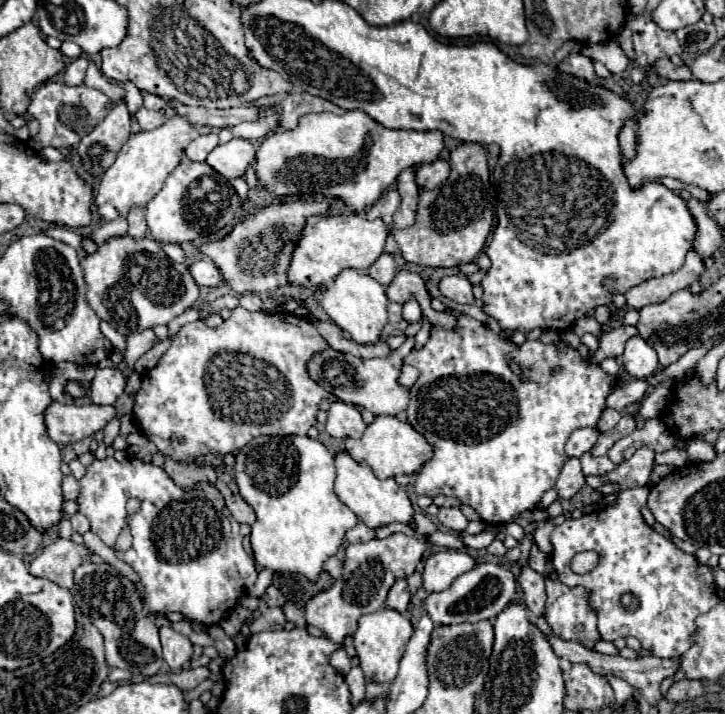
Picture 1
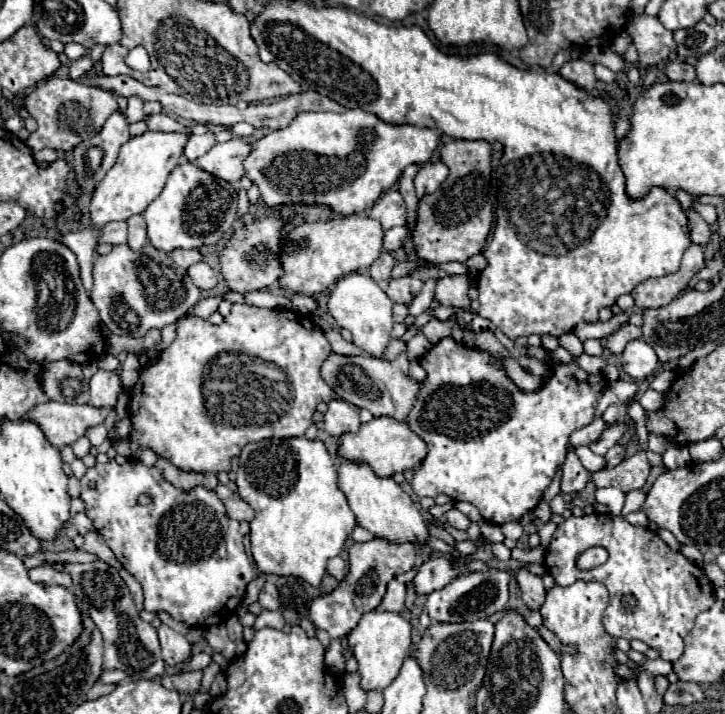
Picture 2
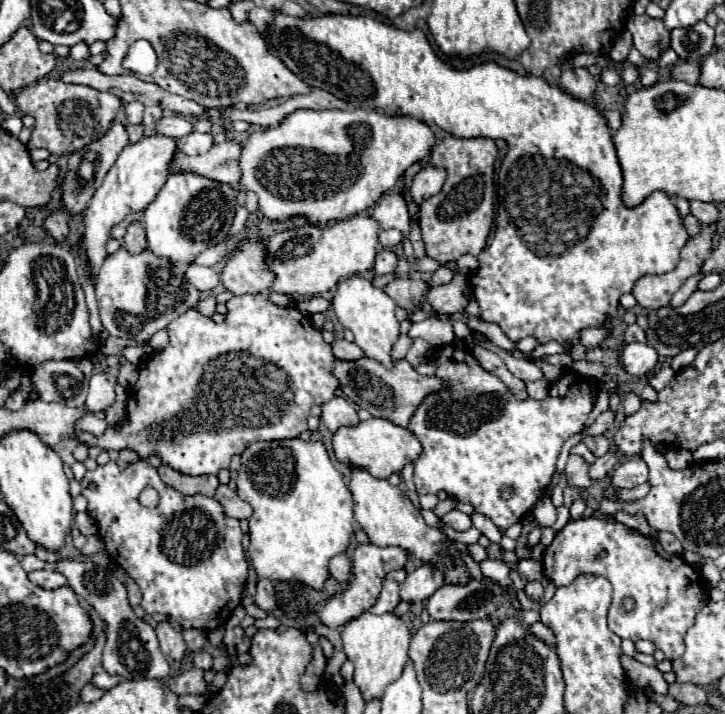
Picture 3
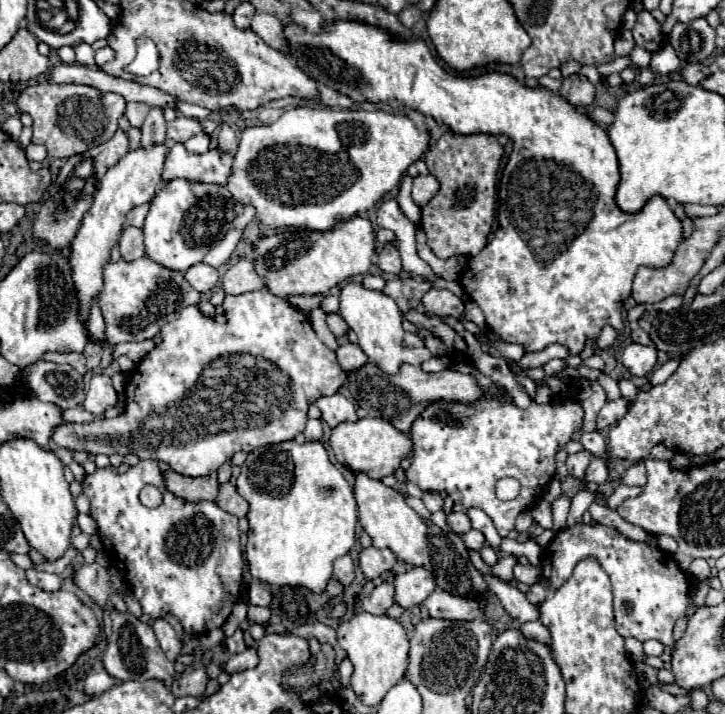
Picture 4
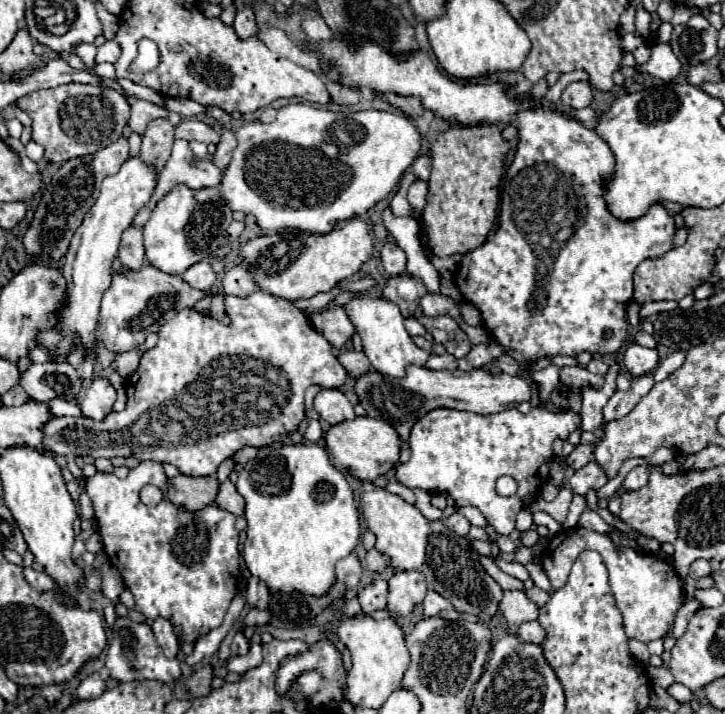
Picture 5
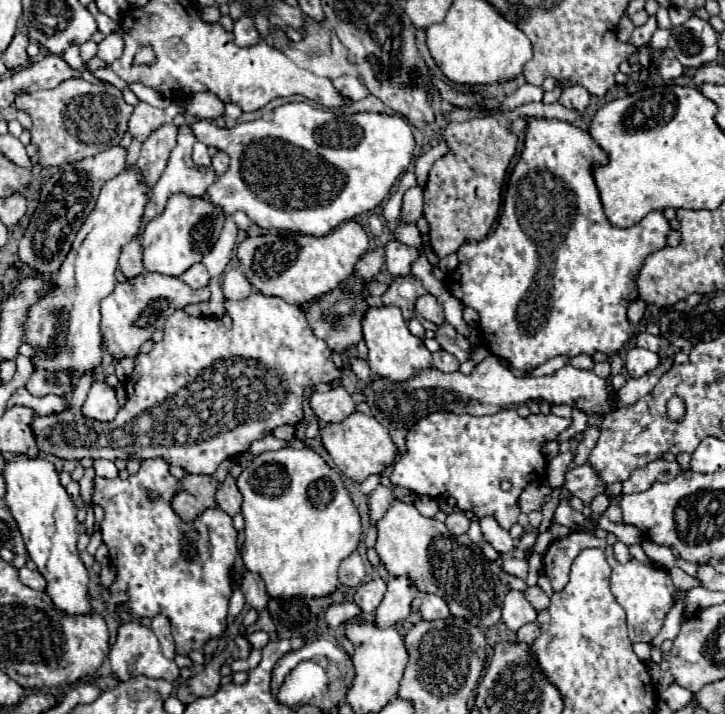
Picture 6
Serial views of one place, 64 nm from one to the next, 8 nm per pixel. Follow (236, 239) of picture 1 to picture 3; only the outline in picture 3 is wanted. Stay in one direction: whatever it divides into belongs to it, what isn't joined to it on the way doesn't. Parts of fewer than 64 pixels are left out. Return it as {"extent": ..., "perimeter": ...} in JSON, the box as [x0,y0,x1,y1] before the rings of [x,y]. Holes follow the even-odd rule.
{"extent":[222,242,272,296],"perimeter":[[[244,242],[240,250],[234,252],[232,258],[228,258],[224,270],[222,270],[222,284],[228,292],[240,296],[240,294],[252,294],[252,292],[264,292],[272,286],[272,274],[264,270],[264,242]]]}

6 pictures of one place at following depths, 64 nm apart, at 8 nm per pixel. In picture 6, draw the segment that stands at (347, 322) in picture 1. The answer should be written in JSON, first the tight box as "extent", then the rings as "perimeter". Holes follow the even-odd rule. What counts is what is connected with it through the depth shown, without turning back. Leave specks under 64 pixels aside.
{"extent":[362,306,432,382],"perimeter":[[[372,306],[364,316],[362,330],[364,330],[364,342],[370,350],[368,364],[370,364],[372,372],[378,374],[380,378],[386,378],[390,382],[404,382],[404,380],[410,380],[412,376],[416,376],[418,372],[432,368],[432,352],[424,346],[422,338],[416,338],[410,334],[400,308]]]}

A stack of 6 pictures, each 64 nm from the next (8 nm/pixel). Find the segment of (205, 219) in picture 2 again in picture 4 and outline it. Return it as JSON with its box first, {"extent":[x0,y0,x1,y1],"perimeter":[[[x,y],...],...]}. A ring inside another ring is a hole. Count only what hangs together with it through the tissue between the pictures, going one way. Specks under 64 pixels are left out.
{"extent":[144,180,234,272],"perimeter":[[[172,180],[156,190],[150,212],[144,222],[146,256],[156,264],[186,272],[190,266],[202,262],[206,252],[220,242],[234,220],[234,200],[226,186],[192,184],[188,180]]]}

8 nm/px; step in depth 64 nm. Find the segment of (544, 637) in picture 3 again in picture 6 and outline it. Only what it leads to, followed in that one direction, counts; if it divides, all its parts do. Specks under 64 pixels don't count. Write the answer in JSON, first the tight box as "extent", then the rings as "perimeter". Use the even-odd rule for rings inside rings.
{"extent":[516,624,540,644],"perimeter":[[[524,624],[518,632],[516,632],[516,640],[520,644],[532,644],[532,640],[536,640],[536,636],[540,634],[540,630],[536,628],[536,624]]]}

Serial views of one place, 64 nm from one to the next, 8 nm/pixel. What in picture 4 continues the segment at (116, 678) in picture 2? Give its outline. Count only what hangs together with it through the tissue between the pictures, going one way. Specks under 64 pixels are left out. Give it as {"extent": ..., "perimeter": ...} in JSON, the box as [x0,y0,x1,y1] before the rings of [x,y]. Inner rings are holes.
{"extent":[84,668,114,696],"perimeter":[[[102,668],[100,670],[94,670],[92,674],[88,674],[84,678],[84,692],[88,696],[100,696],[102,692],[110,690],[112,686],[114,686],[114,678],[108,676],[108,672],[102,670]]]}

